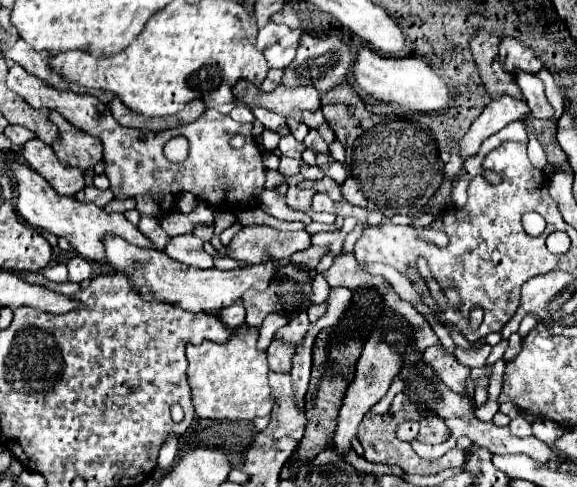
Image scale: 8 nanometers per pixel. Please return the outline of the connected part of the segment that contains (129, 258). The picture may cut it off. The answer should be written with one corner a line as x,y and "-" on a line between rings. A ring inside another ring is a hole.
108,235
104,243
106,243
106,257
110,261
110,267
124,271
132,279
132,283
136,285
144,301
156,299
156,301
176,303
184,311
190,311
190,313
200,313
200,311
216,313
232,305
234,301
238,301
246,289
258,289
258,291
266,289
272,277
276,275
276,263
272,259
262,261
258,265
238,267
232,271
220,271
216,267
198,269
198,267
188,267
180,261
172,261
164,251
142,249
142,247
126,243
120,237

